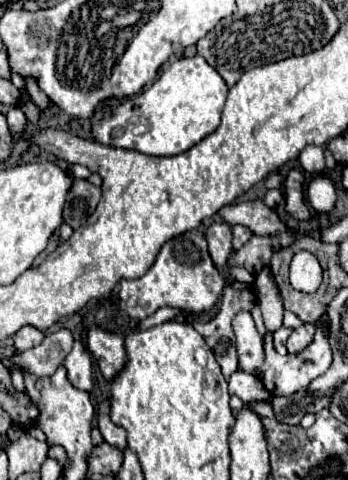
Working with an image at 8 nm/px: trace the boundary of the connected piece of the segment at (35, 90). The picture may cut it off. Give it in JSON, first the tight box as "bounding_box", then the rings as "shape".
{"bounding_box":[26,79,50,109],"shape":[[[26,79],[26,87],[28,87],[28,93],[30,93],[32,103],[34,103],[38,109],[46,109],[46,107],[50,105],[50,99],[40,91],[40,87],[36,85],[34,79]]]}

